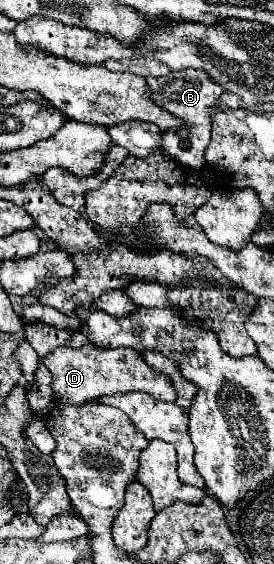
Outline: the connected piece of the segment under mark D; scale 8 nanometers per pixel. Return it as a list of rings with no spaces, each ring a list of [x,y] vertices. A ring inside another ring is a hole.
[[[59,346],[51,354],[43,358],[43,364],[53,374],[53,396],[59,404],[65,406],[81,406],[83,402],[95,400],[103,394],[115,392],[147,392],[153,398],[161,398],[165,402],[175,402],[177,394],[173,382],[163,374],[153,370],[145,360],[143,354],[131,348],[97,348],[97,346],[83,346],[81,350]]]

